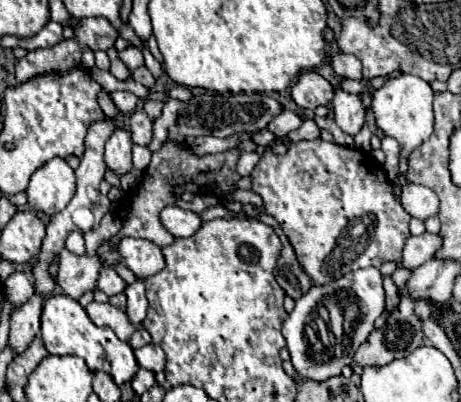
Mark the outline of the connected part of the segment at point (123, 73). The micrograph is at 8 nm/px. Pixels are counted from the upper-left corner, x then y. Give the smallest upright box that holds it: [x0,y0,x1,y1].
[107,48,131,80]

